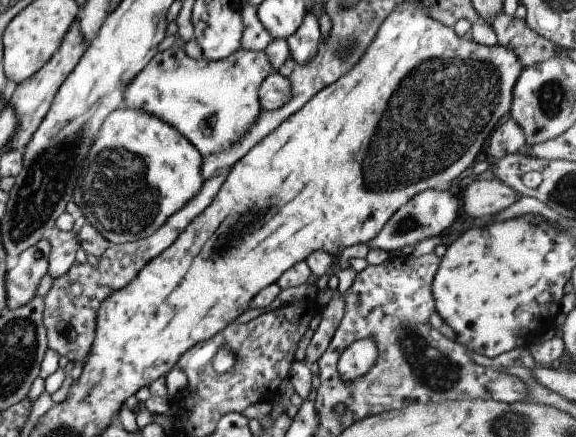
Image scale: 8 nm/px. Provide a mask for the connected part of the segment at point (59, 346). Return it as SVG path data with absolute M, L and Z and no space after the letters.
M230 167L223 168L216 176L205 180L199 195L195 195L189 203L185 203L185 207L181 207L175 215L169 217L151 237L123 245L111 244L107 251L98 257L99 265L95 269L88 262L76 262L63 277L54 279L51 289L47 292L47 295L44 295L43 323L46 329L48 347L60 356L67 357L68 361L77 361L77 363L83 365L87 361L87 353L91 351L91 345L93 345L97 311L99 311L101 303L109 295L113 295L115 291L127 287L137 277L137 273L144 269L145 265L148 265L149 261L155 259L175 243L177 237L185 231L193 218L203 213L213 203L219 189L223 187L223 181L227 179L229 171L231 171Z

